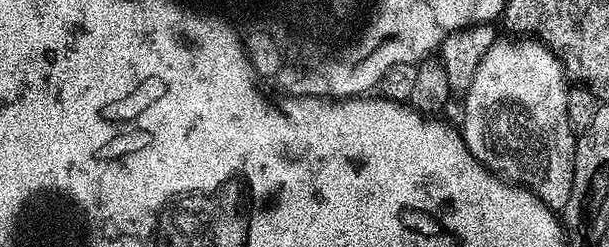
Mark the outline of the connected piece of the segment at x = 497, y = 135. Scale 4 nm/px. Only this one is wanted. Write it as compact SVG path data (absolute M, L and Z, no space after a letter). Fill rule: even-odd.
M499 38L483 56L468 91L463 94L466 121L459 131L471 154L494 176L528 188L548 208L563 210L571 198L575 133L567 118L567 83L561 59L541 41L532 38Z

